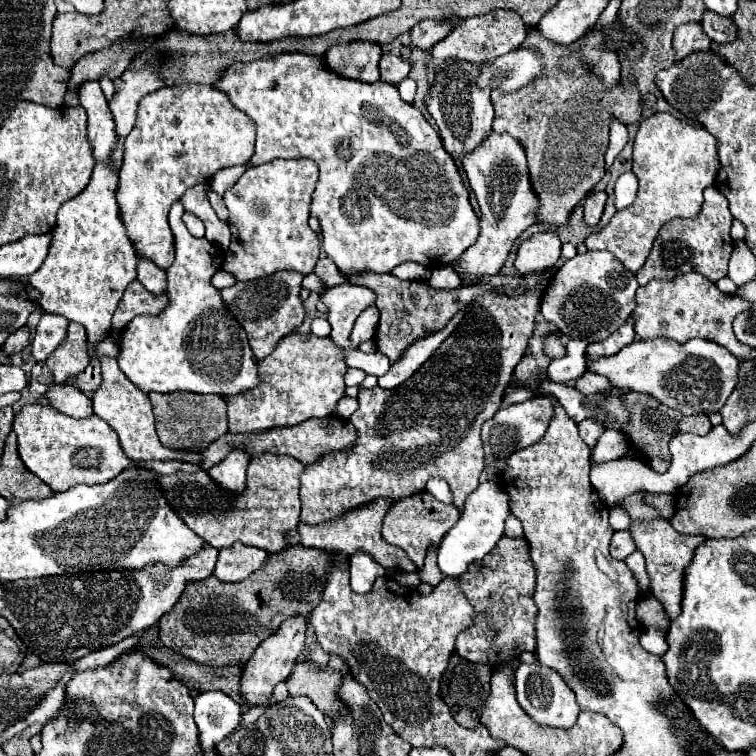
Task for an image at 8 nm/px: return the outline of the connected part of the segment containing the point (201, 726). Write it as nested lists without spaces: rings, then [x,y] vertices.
[[[202,692],[196,700],[194,720],[202,748],[214,748],[228,734],[232,734],[242,718],[240,704],[224,692]]]

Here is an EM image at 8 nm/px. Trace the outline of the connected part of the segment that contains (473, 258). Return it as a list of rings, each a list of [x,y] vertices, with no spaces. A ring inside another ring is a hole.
[[[492,130],[482,140],[480,146],[476,146],[472,152],[468,152],[468,156],[464,156],[462,166],[466,170],[470,188],[474,190],[476,200],[480,204],[482,232],[480,232],[478,242],[472,248],[468,248],[458,260],[452,262],[452,268],[462,280],[478,282],[482,276],[494,276],[500,272],[514,240],[528,226],[538,222],[536,212],[540,204],[530,184],[530,172],[526,164],[524,146],[508,134],[496,134]]]

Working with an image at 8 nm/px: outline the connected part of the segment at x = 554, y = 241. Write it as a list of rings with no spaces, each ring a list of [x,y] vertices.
[[[554,232],[534,234],[532,238],[524,240],[516,254],[516,272],[528,274],[536,270],[550,270],[554,268],[556,260],[560,258],[562,242]]]

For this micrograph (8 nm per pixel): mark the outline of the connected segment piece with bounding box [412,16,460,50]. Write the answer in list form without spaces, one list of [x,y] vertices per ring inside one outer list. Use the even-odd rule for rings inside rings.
[[[454,16],[452,20],[424,20],[420,24],[416,24],[416,28],[412,28],[412,44],[418,46],[420,50],[430,50],[438,40],[444,40],[444,36],[448,36],[448,32],[458,24],[458,16]]]

